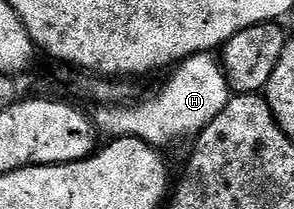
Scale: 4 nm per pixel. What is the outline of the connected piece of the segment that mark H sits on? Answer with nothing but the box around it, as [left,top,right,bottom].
[93,52,233,150]

